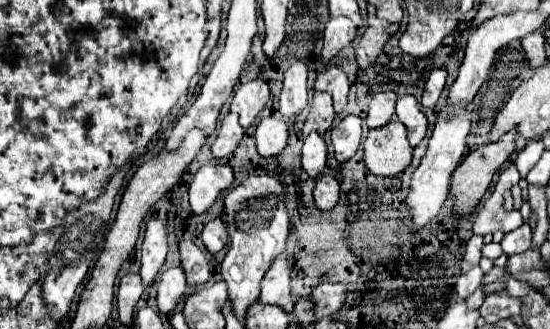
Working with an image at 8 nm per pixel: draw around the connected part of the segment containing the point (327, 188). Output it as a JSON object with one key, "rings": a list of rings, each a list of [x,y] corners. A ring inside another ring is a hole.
{"rings":[[[332,176],[318,178],[316,188],[314,188],[316,208],[320,208],[320,210],[332,210],[338,204],[338,198],[340,198],[340,186],[338,186],[336,178],[332,178]]]}

